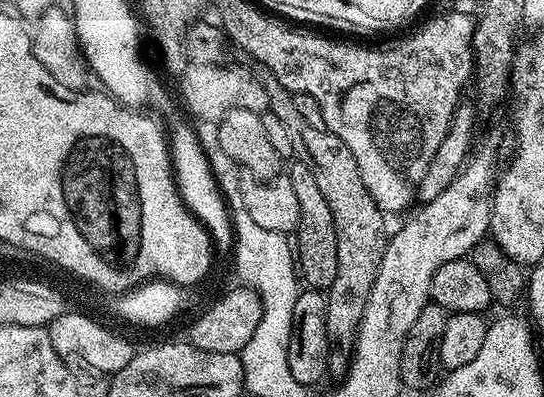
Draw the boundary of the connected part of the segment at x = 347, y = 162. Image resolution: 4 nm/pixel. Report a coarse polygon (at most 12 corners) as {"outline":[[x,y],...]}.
{"outline":[[265,76],[268,109],[314,171],[338,235],[326,291],[328,372],[348,371],[386,214],[350,147],[310,127]]}

